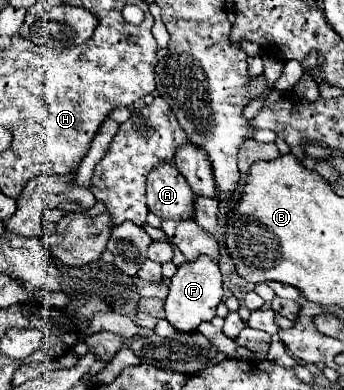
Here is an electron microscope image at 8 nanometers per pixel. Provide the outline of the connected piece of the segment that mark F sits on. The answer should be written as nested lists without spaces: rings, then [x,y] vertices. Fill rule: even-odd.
[[[203,255],[193,263],[187,261],[177,267],[177,273],[169,285],[169,295],[165,299],[165,319],[179,333],[193,333],[203,321],[211,321],[215,317],[215,309],[221,301],[223,301],[223,287],[219,267],[217,263],[209,261],[209,257]]]

